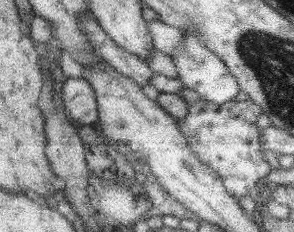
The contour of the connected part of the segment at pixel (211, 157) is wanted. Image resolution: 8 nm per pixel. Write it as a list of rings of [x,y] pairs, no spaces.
[[[244,97],[217,105],[203,99],[188,103],[186,113],[176,119],[179,132],[198,161],[208,166],[219,177],[225,192],[233,197],[256,199],[255,184],[270,167],[259,152],[261,131],[255,125],[261,107]]]

